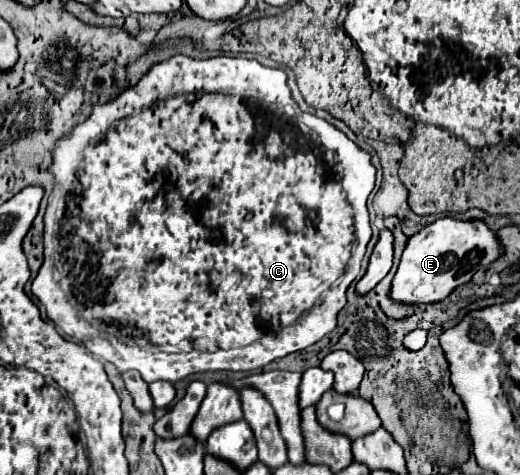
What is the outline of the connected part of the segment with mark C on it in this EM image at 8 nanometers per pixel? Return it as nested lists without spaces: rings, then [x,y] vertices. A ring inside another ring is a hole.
[[[174,55],[174,57],[166,59],[166,61],[160,61],[160,63],[152,65],[150,71],[136,85],[130,85],[118,97],[114,97],[114,99],[110,99],[110,101],[106,101],[102,105],[94,105],[92,113],[88,115],[88,119],[82,121],[82,123],[78,123],[68,135],[64,135],[56,143],[56,161],[52,161],[50,167],[52,167],[50,173],[54,175],[56,185],[52,189],[52,195],[48,197],[48,209],[46,209],[46,215],[44,215],[44,263],[42,263],[36,279],[32,281],[32,293],[44,305],[48,319],[56,319],[56,327],[62,329],[68,337],[80,341],[92,355],[100,357],[102,361],[114,363],[118,367],[118,371],[122,371],[122,373],[126,373],[126,371],[138,371],[146,383],[154,383],[158,379],[168,381],[168,383],[178,383],[178,381],[186,379],[188,375],[202,373],[202,371],[254,371],[254,369],[262,369],[264,365],[268,365],[274,359],[286,357],[288,353],[294,353],[294,351],[302,351],[308,345],[320,341],[326,333],[330,333],[336,327],[336,315],[346,305],[346,289],[348,289],[348,285],[360,273],[360,263],[362,263],[362,257],[366,253],[366,243],[368,243],[370,231],[372,231],[370,229],[367,199],[370,191],[374,189],[376,167],[370,161],[370,153],[364,151],[364,149],[360,149],[352,139],[348,139],[334,125],[330,127],[328,121],[304,113],[298,107],[298,103],[292,99],[292,93],[290,93],[290,87],[288,87],[288,77],[286,77],[284,69],[280,69],[280,67],[266,67],[266,65],[258,63],[256,59],[246,59],[246,57],[222,55],[222,57],[210,57],[210,59],[192,59],[188,55]],[[278,115],[280,115],[280,147],[278,147],[278,153],[276,153],[276,151],[268,151],[266,143],[272,141],[274,131],[278,129]],[[124,333],[138,333],[140,335],[138,345],[128,345],[128,349],[130,349],[130,361],[128,361],[128,353],[124,353]],[[222,349],[230,351],[230,359],[212,357],[216,351],[222,351]]]

